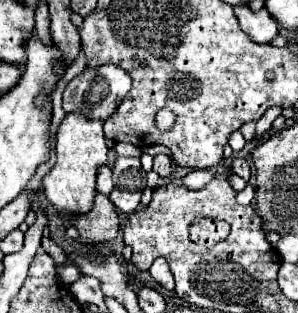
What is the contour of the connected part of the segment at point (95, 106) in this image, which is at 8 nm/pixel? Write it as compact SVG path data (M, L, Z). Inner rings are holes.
M103 64L99 68L85 68L79 76L75 76L67 84L67 88L63 92L63 110L65 112L81 112L85 116L105 120L117 110L119 100L125 98L129 88L131 88L131 76L115 64Z

